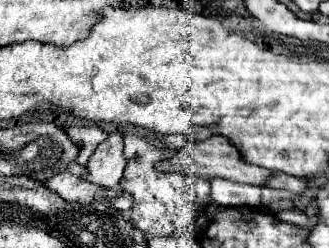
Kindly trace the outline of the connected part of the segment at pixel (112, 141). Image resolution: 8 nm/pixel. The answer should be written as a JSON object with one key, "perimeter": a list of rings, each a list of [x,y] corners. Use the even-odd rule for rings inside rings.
{"perimeter":[[[111,133],[91,155],[87,163],[87,181],[97,183],[101,187],[119,187],[119,179],[123,177],[125,157],[123,157],[123,135]]]}

